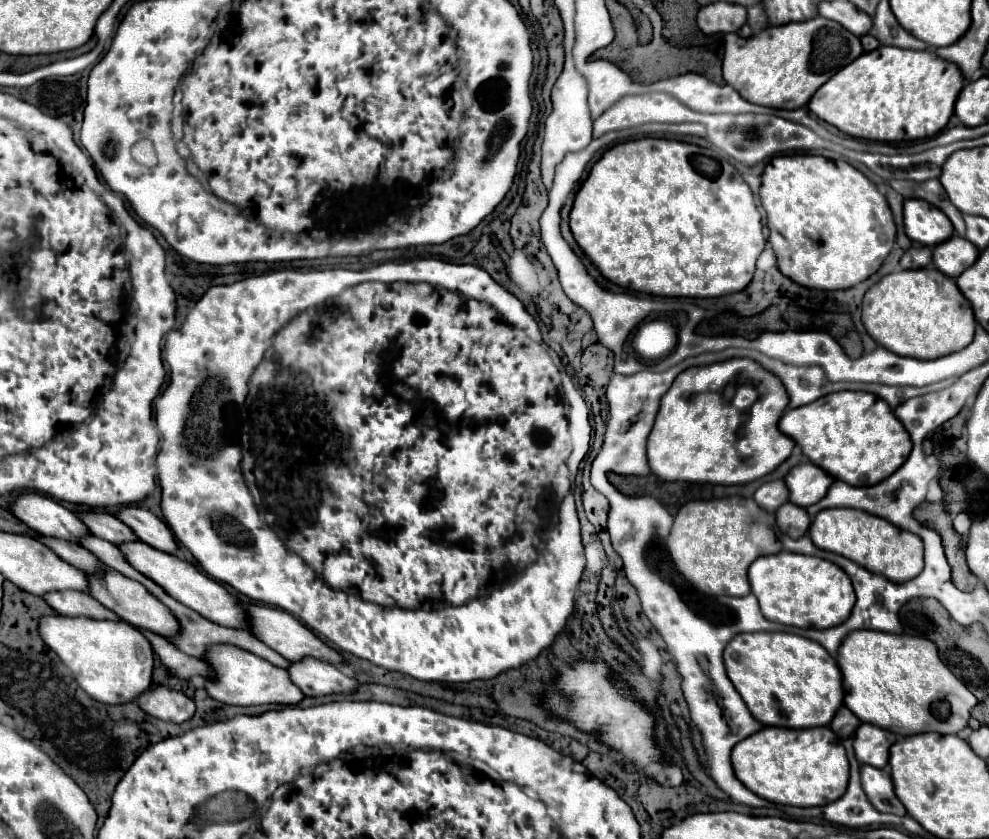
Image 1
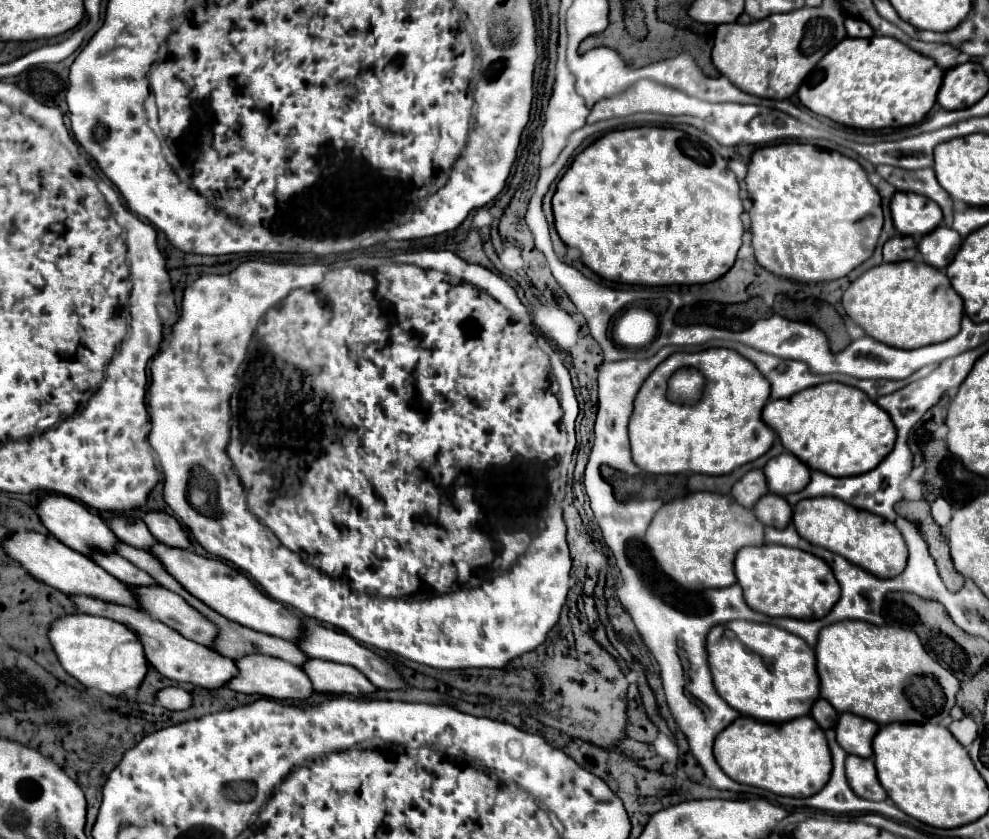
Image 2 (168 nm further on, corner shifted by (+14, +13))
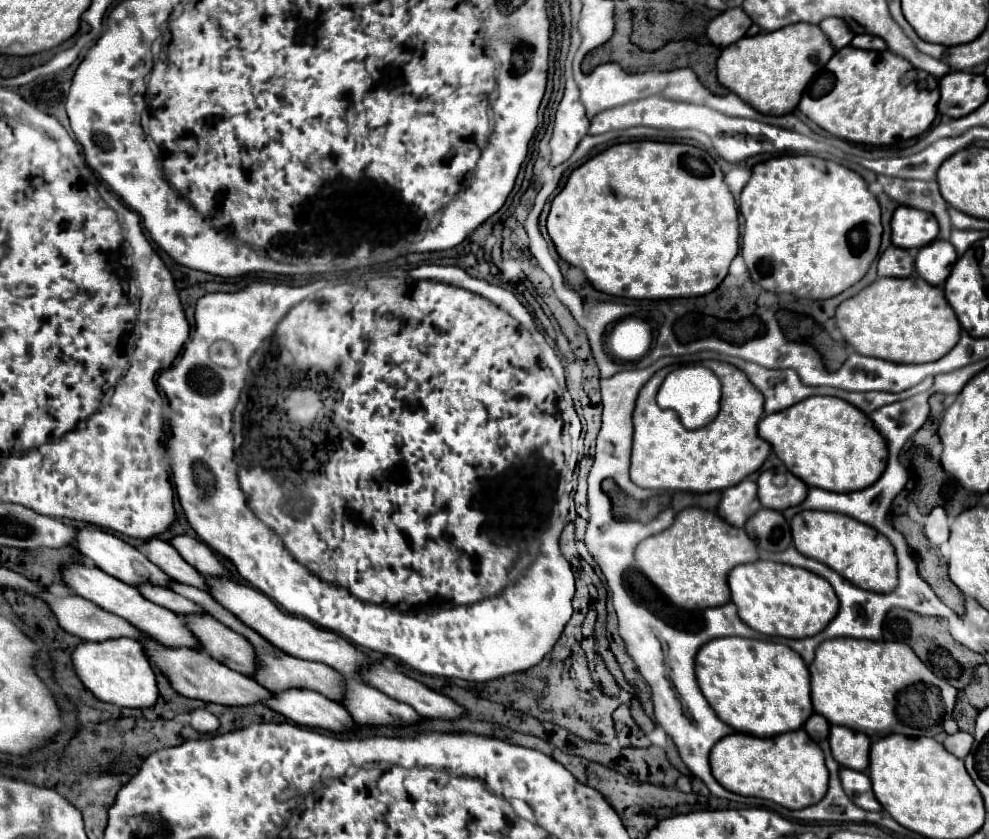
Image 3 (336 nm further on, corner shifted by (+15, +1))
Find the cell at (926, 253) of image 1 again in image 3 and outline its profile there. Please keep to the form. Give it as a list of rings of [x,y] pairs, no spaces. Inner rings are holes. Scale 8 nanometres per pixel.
[[[889,246],[879,262],[877,262],[877,274],[879,276],[893,276],[893,278],[907,278],[913,274],[913,256],[897,246]]]

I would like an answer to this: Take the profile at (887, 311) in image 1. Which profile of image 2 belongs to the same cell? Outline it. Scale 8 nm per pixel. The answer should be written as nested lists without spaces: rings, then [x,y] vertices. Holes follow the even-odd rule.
[[[920,260],[880,264],[854,280],[842,296],[846,314],[874,340],[894,348],[920,348],[944,342],[958,334],[964,316],[962,298],[950,288],[942,270],[930,268]]]

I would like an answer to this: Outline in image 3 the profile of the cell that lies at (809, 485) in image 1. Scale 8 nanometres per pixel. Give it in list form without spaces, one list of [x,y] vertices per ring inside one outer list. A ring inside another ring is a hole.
[[[783,464],[761,472],[757,484],[759,484],[761,506],[779,512],[801,504],[801,500],[805,500],[809,492],[807,484],[797,476],[793,476]]]

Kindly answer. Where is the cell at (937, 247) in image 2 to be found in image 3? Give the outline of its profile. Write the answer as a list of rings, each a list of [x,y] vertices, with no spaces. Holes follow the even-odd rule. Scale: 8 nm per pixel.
[[[935,240],[933,244],[927,244],[925,248],[919,250],[915,258],[915,270],[925,282],[941,286],[947,280],[955,262],[957,262],[955,248],[947,240]]]

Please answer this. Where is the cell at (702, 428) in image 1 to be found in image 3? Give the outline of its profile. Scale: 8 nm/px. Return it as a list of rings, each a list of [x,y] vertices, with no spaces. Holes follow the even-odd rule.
[[[705,360],[705,368],[713,370],[721,380],[723,396],[717,418],[699,430],[687,430],[679,422],[679,416],[669,410],[661,410],[655,402],[655,394],[673,366],[661,368],[641,388],[637,406],[633,412],[633,456],[631,456],[631,480],[649,490],[689,490],[689,492],[713,492],[739,484],[749,474],[757,472],[771,446],[759,438],[757,422],[763,416],[763,396],[749,384],[749,378],[727,362]]]

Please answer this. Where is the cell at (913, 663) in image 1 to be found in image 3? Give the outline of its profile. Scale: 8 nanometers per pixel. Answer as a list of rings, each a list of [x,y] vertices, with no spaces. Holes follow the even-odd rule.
[[[833,638],[833,640],[825,640],[823,644],[819,644],[817,652],[815,652],[815,660],[809,666],[811,672],[811,700],[813,700],[813,708],[817,714],[825,716],[829,720],[829,724],[839,724],[839,726],[847,726],[853,728],[857,732],[863,732],[867,736],[887,736],[887,734],[903,734],[903,736],[937,736],[939,732],[943,732],[943,724],[945,720],[951,718],[953,706],[955,706],[955,698],[957,698],[957,690],[947,684],[943,678],[937,678],[919,658],[917,654],[911,650],[909,644],[905,642],[871,642],[871,640],[857,640],[857,638]]]

